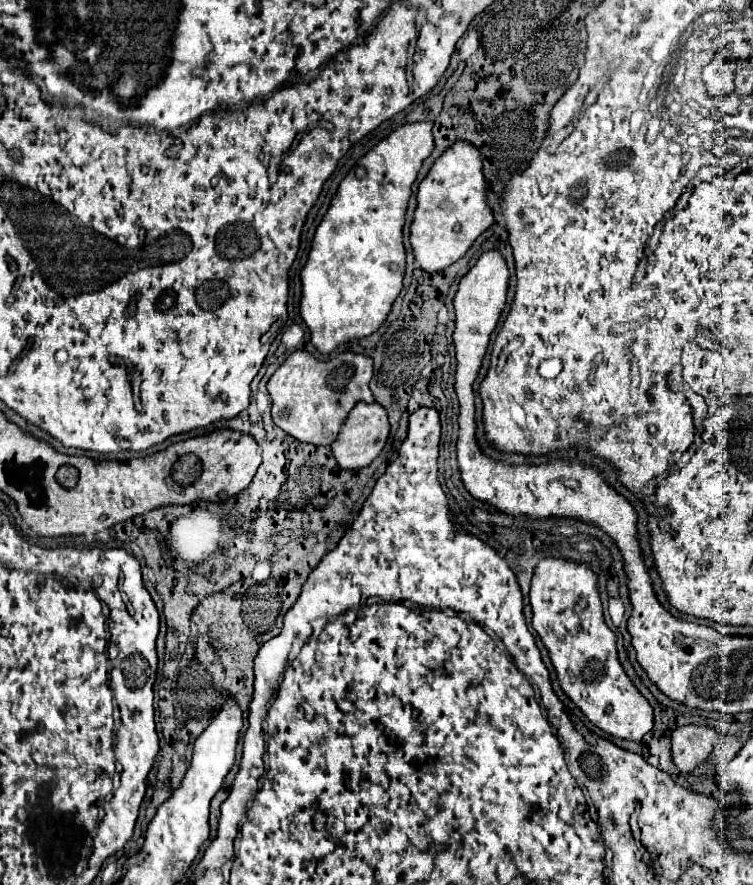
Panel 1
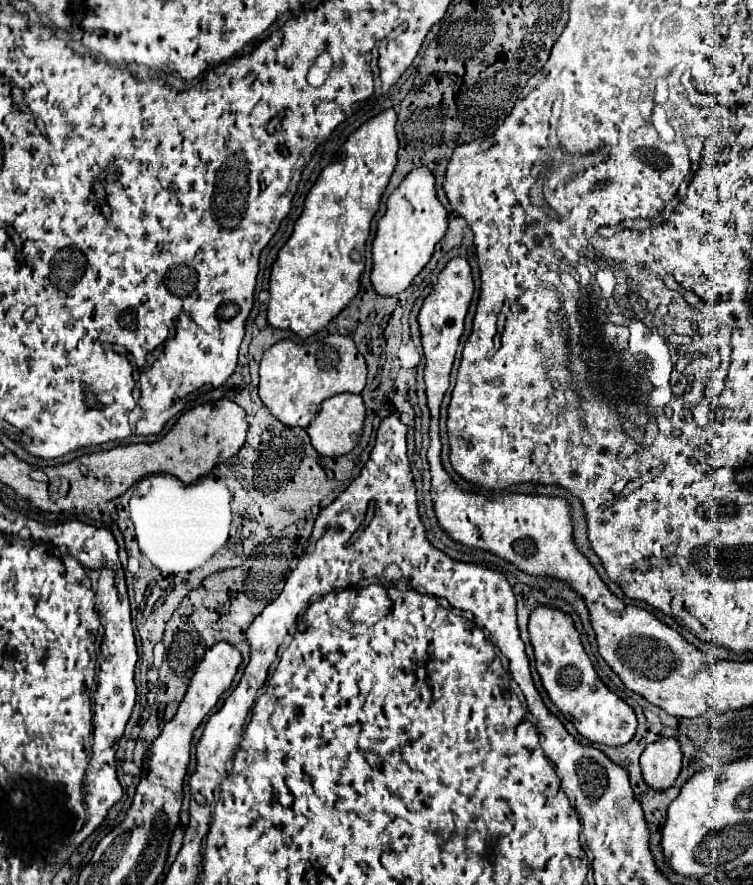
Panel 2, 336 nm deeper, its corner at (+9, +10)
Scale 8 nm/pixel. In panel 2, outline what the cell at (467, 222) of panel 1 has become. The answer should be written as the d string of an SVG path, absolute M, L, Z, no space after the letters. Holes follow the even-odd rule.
M414 168L400 186L390 194L386 214L378 222L378 232L372 242L372 286L382 296L394 296L410 286L414 276L428 264L434 246L442 240L448 228L448 210L436 194L436 178L430 168Z

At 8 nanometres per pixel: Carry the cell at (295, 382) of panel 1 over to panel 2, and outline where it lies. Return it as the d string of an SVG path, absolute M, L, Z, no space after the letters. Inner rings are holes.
M332 334L320 342L310 344L280 340L264 352L264 358L260 362L258 394L282 424L308 428L326 398L342 392L360 394L366 384L366 374L366 360L356 350L356 344L350 336Z

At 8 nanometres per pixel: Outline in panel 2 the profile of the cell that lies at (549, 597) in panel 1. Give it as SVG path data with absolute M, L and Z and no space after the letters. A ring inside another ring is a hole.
M540 604L532 614L528 622L530 642L534 646L534 658L536 658L536 670L542 678L542 684L550 696L550 700L562 710L564 716L568 716L576 730L600 744L608 746L622 746L626 744L638 726L634 710L618 698L596 674L584 646L580 640L580 632L574 626L574 620L570 614Z

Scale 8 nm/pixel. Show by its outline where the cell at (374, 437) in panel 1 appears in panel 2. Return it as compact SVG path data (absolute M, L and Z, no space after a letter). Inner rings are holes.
M336 394L336 396L322 402L320 414L306 428L306 432L310 434L312 446L318 450L318 454L322 454L322 456L344 456L360 442L364 418L366 418L366 406L364 406L360 394Z

